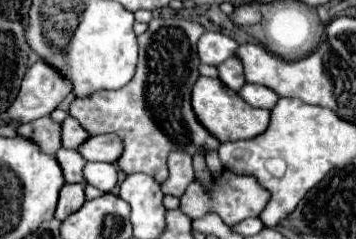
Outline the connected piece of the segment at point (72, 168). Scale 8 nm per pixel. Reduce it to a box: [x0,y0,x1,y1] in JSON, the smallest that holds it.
[57,149,85,183]

